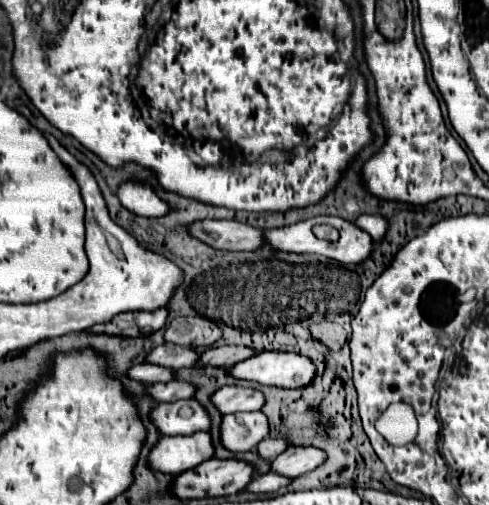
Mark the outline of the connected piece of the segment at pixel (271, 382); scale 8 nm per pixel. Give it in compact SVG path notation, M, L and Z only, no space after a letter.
M262 352L228 368L236 380L248 380L264 386L300 388L312 382L314 364L300 354L288 352Z

